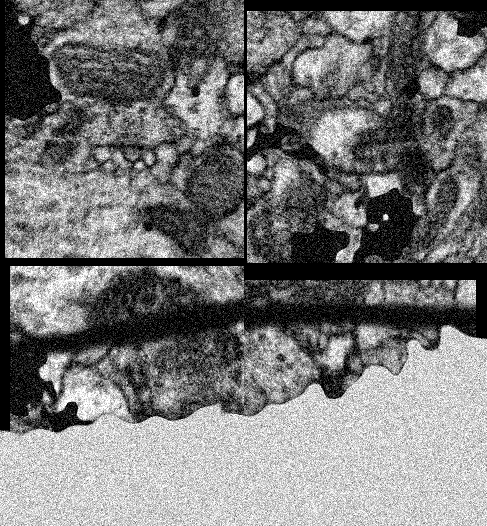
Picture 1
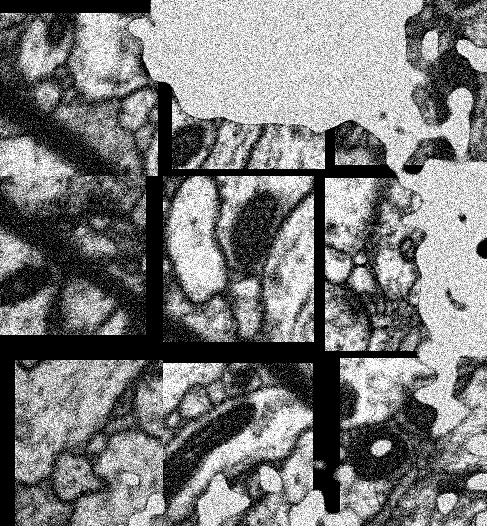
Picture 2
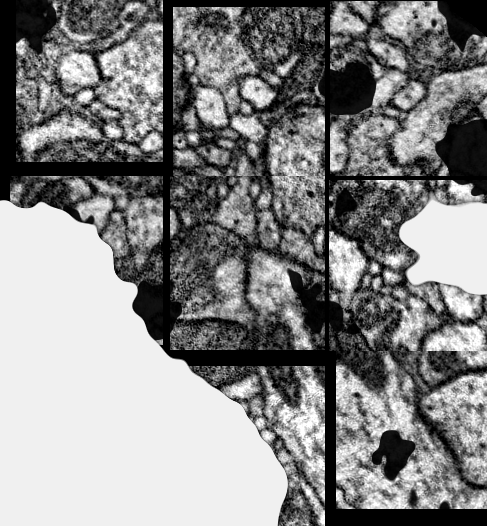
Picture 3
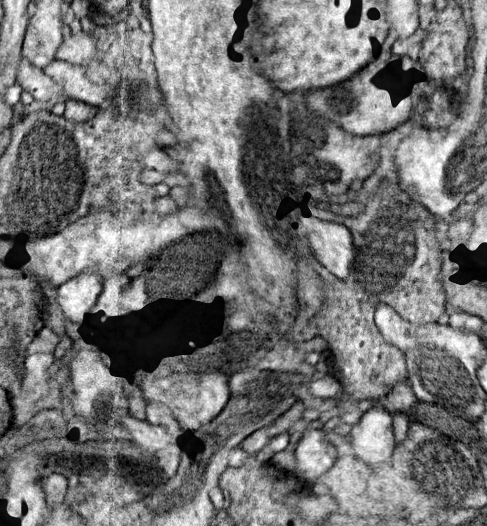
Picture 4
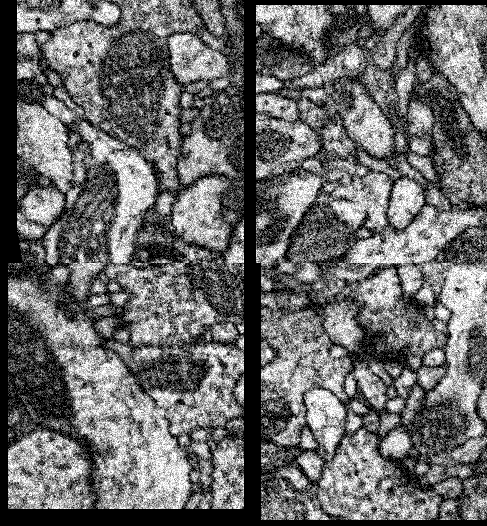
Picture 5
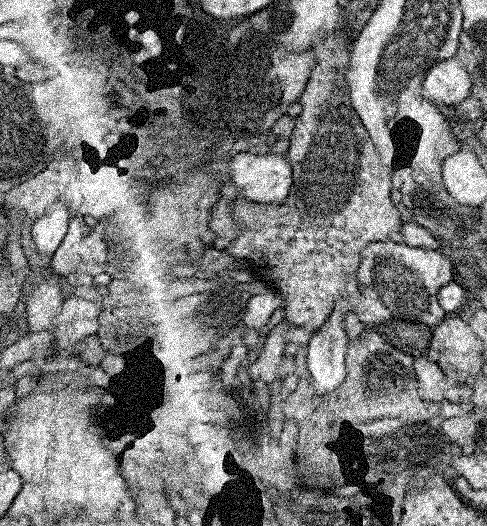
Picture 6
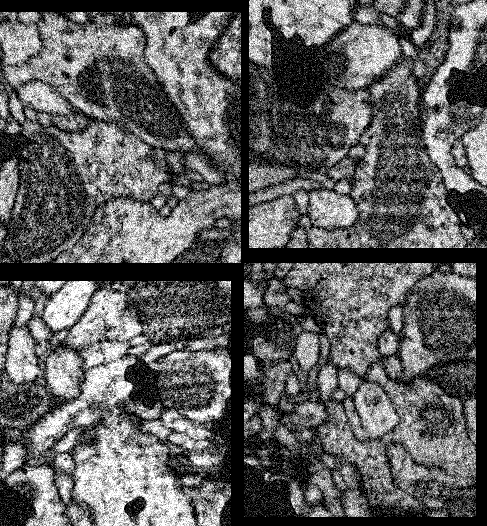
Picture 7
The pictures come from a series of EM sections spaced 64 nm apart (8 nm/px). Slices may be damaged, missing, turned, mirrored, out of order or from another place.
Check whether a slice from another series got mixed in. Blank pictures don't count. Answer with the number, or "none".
2

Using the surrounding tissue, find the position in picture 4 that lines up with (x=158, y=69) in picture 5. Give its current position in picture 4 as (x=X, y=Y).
(x=361, y=250)

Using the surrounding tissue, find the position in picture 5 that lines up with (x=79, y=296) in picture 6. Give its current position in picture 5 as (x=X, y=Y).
(x=348, y=159)

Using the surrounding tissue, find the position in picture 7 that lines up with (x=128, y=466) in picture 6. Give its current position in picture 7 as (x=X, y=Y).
(x=200, y=517)

